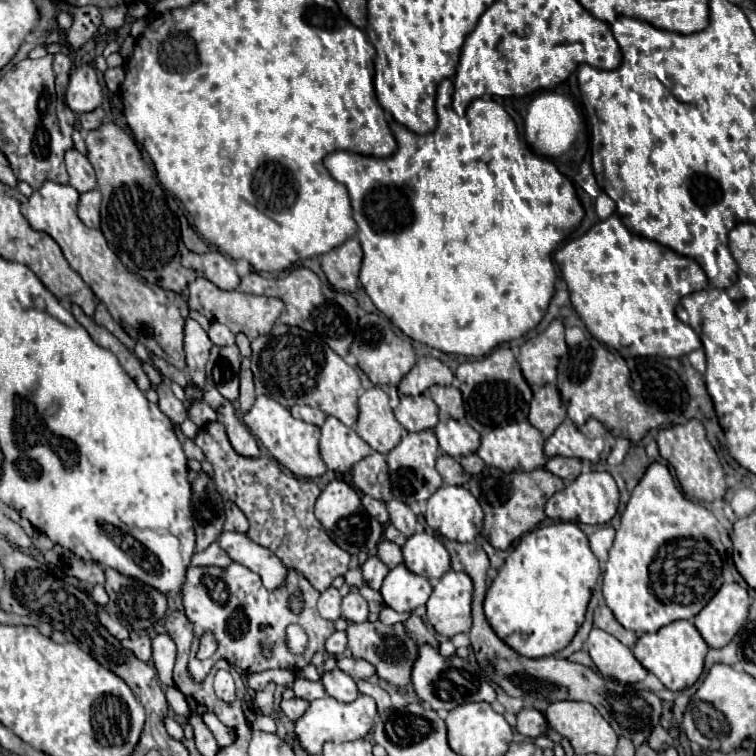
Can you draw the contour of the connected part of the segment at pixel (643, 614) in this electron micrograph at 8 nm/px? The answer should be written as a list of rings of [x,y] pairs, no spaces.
[[[653,462],[631,492],[605,566],[601,590],[617,622],[633,632],[657,632],[675,620],[691,620],[699,614],[723,584],[721,558],[713,540],[719,540],[717,518],[699,502],[685,498],[665,464]]]

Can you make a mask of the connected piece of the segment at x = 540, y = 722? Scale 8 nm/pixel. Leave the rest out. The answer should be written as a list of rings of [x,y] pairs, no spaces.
[[[525,708],[517,714],[517,730],[527,738],[537,738],[537,736],[545,734],[547,728],[549,728],[549,724],[547,724],[545,716],[535,708]]]

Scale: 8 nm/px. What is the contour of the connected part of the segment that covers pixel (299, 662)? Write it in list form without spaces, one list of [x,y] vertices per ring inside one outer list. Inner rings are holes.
[[[233,562],[227,568],[215,568],[215,566],[193,568],[191,566],[187,570],[187,580],[183,584],[181,596],[185,604],[185,614],[195,626],[195,640],[193,640],[191,658],[189,658],[189,672],[195,682],[203,680],[219,658],[225,658],[235,668],[247,674],[263,672],[269,668],[301,670],[311,660],[311,656],[323,648],[325,640],[335,632],[333,622],[321,618],[317,612],[319,592],[297,570],[289,570],[287,584],[271,592],[261,584],[259,574],[251,572],[247,566],[241,566],[239,562]],[[295,592],[301,592],[301,600],[303,600],[301,612],[295,612],[289,606],[289,600]],[[289,624],[299,624],[309,636],[309,642],[303,654],[293,654],[287,646],[285,628]],[[205,632],[211,632],[215,636],[217,652],[207,660],[199,660],[197,648]],[[263,648],[271,650],[269,658],[263,654]]]

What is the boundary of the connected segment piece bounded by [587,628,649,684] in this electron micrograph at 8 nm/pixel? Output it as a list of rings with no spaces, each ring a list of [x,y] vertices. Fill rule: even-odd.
[[[593,628],[587,638],[587,652],[603,676],[619,680],[623,684],[643,682],[649,674],[633,656],[633,652],[623,646],[615,636],[605,630]]]

